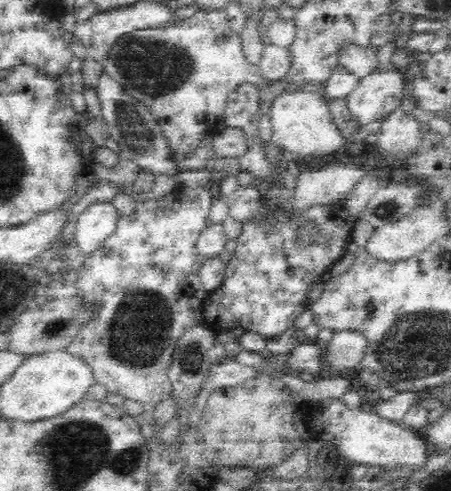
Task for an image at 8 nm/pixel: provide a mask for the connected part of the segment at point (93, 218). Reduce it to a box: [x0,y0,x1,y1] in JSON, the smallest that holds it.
[74,201,117,256]

